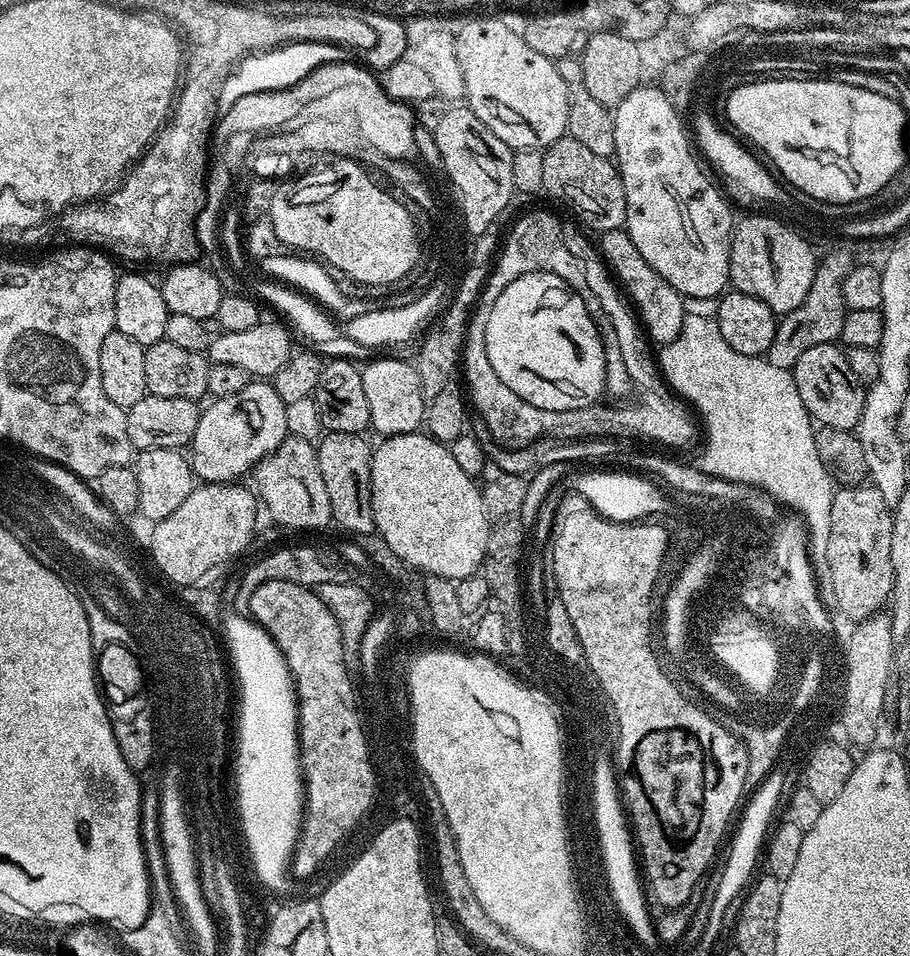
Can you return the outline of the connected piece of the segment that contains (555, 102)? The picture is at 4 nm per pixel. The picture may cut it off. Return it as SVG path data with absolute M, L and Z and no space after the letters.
M480 14L475 18L468 18L464 25L461 26L460 29L455 29L454 35L456 37L456 57L458 58L458 66L460 67L460 73L462 74L462 78L464 79L464 94L463 99L466 101L466 106L474 115L485 124L485 126L490 129L494 134L498 134L498 138L502 138L502 142L506 142L508 147L515 150L517 148L539 148L541 150L548 147L548 145L553 144L555 140L560 139L561 136L565 135L568 130L568 95L566 94L566 82L562 82L562 74L558 74L558 70L556 69L556 60L550 57L544 57L542 54L538 54L537 50L532 50L530 46L526 44L524 41L523 35L519 31L517 33L514 29L511 28L508 24L503 24L500 20L492 20L496 18L489 18L487 15Z

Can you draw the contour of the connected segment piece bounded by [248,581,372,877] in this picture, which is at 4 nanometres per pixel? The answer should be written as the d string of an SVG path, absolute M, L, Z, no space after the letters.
M266 581L262 586L258 586L258 590L254 590L253 597L250 598L248 611L251 619L259 624L261 628L267 632L268 637L278 646L278 650L283 654L285 662L288 663L288 672L292 675L292 683L296 690L296 698L298 701L298 735L300 737L300 767L302 769L302 779L304 781L304 815L300 826L300 839L296 841L296 851L292 853L292 863L290 872L293 877L299 873L307 873L316 867L317 861L325 856L332 848L333 841L340 837L345 829L349 828L356 817L360 816L361 809L368 804L369 793L372 792L372 775L369 775L368 762L365 760L364 742L361 740L360 732L352 734L346 730L346 696L348 696L348 680L345 679L344 668L341 668L341 661L346 656L344 651L344 643L342 642L342 634L338 622L334 618L334 614L330 614L330 610L326 606L326 602L322 602L319 591L313 590L311 587L295 585L294 582L286 581Z

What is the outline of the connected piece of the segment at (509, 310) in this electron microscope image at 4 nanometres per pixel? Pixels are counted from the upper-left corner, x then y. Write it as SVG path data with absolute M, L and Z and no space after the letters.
M535 272L514 278L514 282L510 282L510 286L506 286L502 294L498 294L498 302L494 302L493 309L490 310L485 340L486 354L489 355L494 373L510 386L510 390L514 390L514 394L518 394L518 398L530 402L530 406L569 412L588 408L605 395L606 362L599 332L591 321L582 298L554 274Z

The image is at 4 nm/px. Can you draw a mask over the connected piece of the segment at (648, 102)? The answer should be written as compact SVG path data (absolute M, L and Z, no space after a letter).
M641 86L632 91L614 109L614 142L616 143L615 163L626 190L626 230L638 246L638 254L679 290L683 297L719 297L729 287L728 267L732 249L734 219L724 196L708 181L700 169L693 145L688 145L684 133L681 113L669 102L659 87Z

